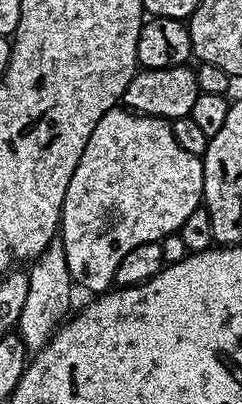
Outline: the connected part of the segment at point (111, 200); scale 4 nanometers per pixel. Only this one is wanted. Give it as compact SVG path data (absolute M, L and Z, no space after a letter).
M117 108L106 112L106 116L102 116L102 120L98 120L98 128L94 128L94 132L90 132L90 140L86 140L86 152L82 152L82 160L78 160L78 168L74 168L74 176L70 176L70 188L66 188L66 200L60 213L58 234L64 243L66 264L72 273L73 283L80 285L81 282L86 289L93 290L91 293L96 296L105 293L115 283L112 281L115 280L120 265L127 260L128 254L134 253L139 246L148 246L151 242L162 241L167 234L175 235L189 219L190 214L202 206L203 197L204 164L201 155L186 152L186 148L182 148L178 144L178 140L174 140L172 123L169 119L151 118L149 114L133 114L127 108Z

